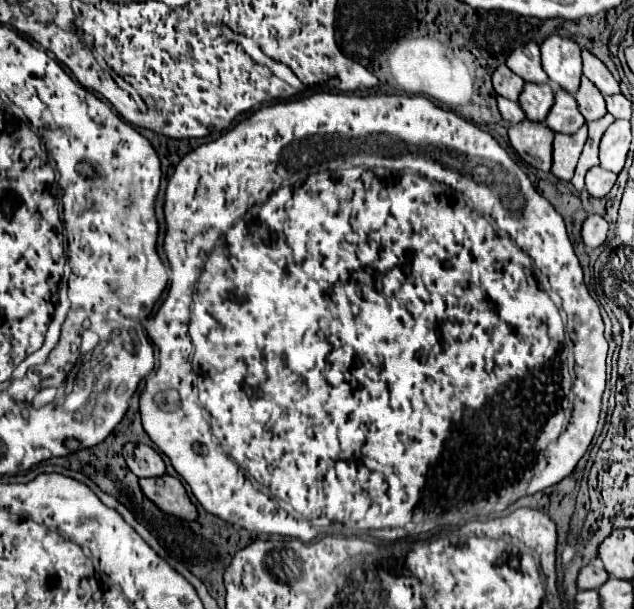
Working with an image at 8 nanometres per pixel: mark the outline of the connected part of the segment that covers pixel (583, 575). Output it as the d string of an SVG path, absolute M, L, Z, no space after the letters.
M588 564L580 570L580 576L578 576L578 588L582 590L598 590L606 580L608 580L608 572L604 570L604 566L594 566L594 564Z

